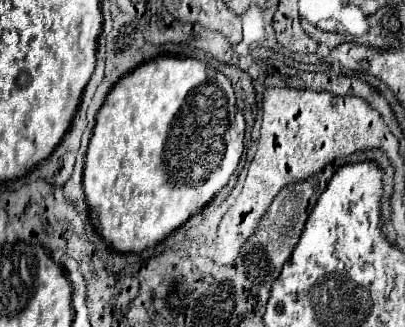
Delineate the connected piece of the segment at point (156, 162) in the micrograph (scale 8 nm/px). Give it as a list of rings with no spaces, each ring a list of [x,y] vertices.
[[[168,55],[154,57],[154,59],[138,65],[134,71],[126,73],[110,89],[110,93],[106,95],[104,105],[100,107],[100,111],[96,115],[96,127],[92,131],[92,137],[90,137],[90,145],[88,145],[88,153],[86,153],[86,163],[84,163],[84,175],[82,175],[84,177],[84,195],[86,195],[88,205],[90,205],[90,221],[94,223],[94,227],[98,229],[102,239],[108,245],[112,245],[116,251],[120,251],[120,253],[140,253],[140,251],[160,243],[162,239],[166,239],[184,221],[188,221],[190,215],[200,211],[228,183],[230,175],[238,167],[242,151],[244,151],[244,117],[236,109],[236,95],[232,91],[230,81],[224,75],[220,75],[216,69],[204,65],[198,59],[168,57]]]

